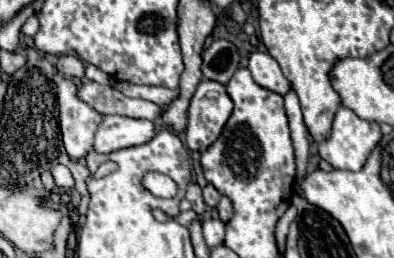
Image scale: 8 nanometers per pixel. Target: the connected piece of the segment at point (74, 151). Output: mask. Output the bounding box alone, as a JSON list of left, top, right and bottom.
[59,78,103,158]

